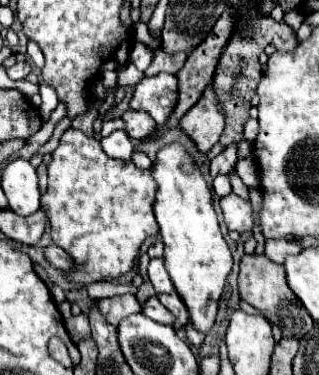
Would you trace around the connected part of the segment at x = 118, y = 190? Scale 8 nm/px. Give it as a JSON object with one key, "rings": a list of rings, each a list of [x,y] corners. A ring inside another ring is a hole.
{"rings":[[[78,129],[64,131],[48,163],[48,191],[42,195],[42,209],[50,219],[52,241],[74,261],[74,267],[66,271],[74,289],[132,271],[142,243],[158,233],[152,211],[156,191],[152,169],[138,169],[132,161],[108,157],[100,141]]]}

